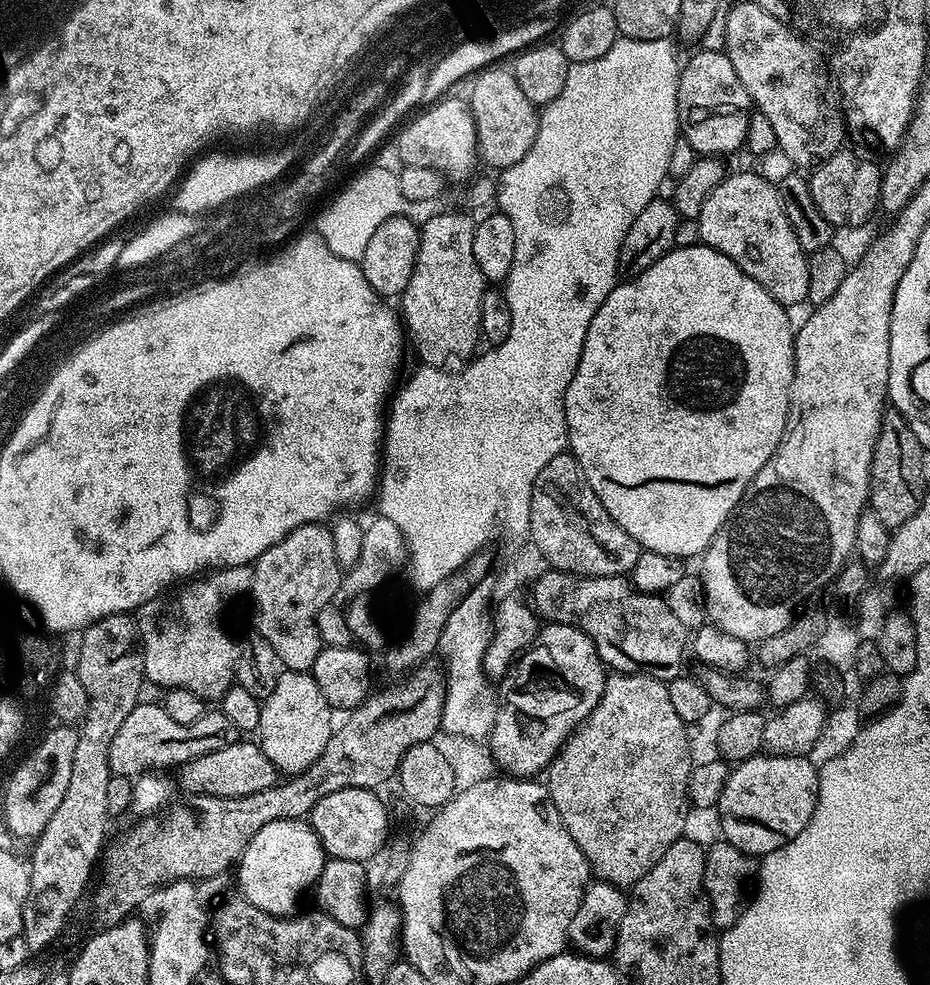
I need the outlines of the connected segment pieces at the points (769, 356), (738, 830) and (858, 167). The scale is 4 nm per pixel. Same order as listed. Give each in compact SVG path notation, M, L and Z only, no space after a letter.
M701 243L685 248L674 247L649 269L617 283L606 302L598 306L598 314L594 314L590 330L586 330L586 342L574 370L574 378L570 378L570 386L566 386L564 395L568 448L582 466L582 474L586 482L590 482L590 490L594 490L594 494L598 494L598 502L606 506L606 514L610 514L610 518L630 534L630 538L638 541L643 551L681 558L699 557L740 504L742 494L751 486L758 470L762 470L762 466L766 466L768 459L776 453L788 426L788 399L796 365L794 324L788 321L788 312L785 305L779 304L767 290L758 286L758 282L726 258L726 254Z
M757 754L748 760L741 760L731 769L725 789L722 790L718 807L721 814L723 839L738 846L738 850L753 858L763 858L768 853L790 842L810 822L818 802L820 773L808 756L773 756Z
M837 150L827 158L821 159L811 173L808 185L814 194L822 218L833 229L860 228L880 208L880 180L882 168L868 156L859 156L856 152Z

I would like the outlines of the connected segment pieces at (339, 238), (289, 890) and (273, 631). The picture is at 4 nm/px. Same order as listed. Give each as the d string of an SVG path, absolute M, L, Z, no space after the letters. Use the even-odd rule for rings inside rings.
M368 168L365 172L360 172L324 209L320 212L320 217L314 225L315 231L338 254L347 260L360 261L364 257L366 242L386 222L395 216L407 216L409 220L426 221L437 215L437 201L418 202L411 204L406 198L402 198L402 189L398 187L398 178L393 169L388 168Z
M279 820L270 822L250 838L244 853L240 855L239 891L258 910L266 910L271 916L291 916L297 911L296 903L304 891L315 885L322 874L326 853L311 823L304 820Z
M304 524L266 550L251 565L252 624L255 635L274 646L281 665L289 672L311 673L322 647L316 615L335 597L342 569L334 554L331 527Z

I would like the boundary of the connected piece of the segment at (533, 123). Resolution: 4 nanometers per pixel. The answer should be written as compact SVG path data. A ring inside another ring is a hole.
M489 66L471 81L472 100L470 99L479 159L483 163L485 160L495 170L514 166L514 162L522 162L522 158L526 158L526 150L534 146L540 125L537 105L532 104L526 94L522 94L522 86L518 86L515 71L508 69L507 72L500 67L504 66Z

